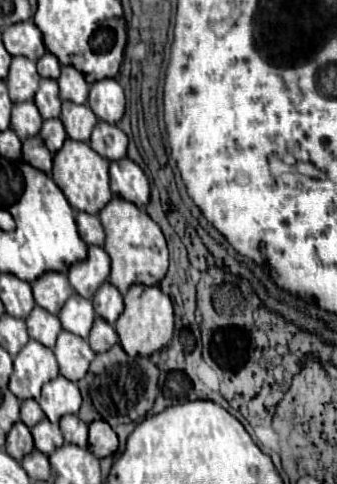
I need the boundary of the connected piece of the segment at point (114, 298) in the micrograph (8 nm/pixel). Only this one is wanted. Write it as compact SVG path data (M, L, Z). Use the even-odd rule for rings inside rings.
M105 281L97 289L97 295L93 297L93 307L99 317L103 317L109 325L115 325L117 317L123 311L123 297L117 291L117 287L113 287L109 281Z

